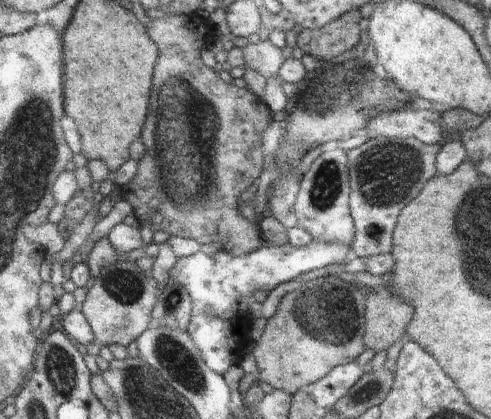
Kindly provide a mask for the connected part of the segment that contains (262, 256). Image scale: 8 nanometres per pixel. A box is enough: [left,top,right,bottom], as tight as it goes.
[167,240,352,375]

